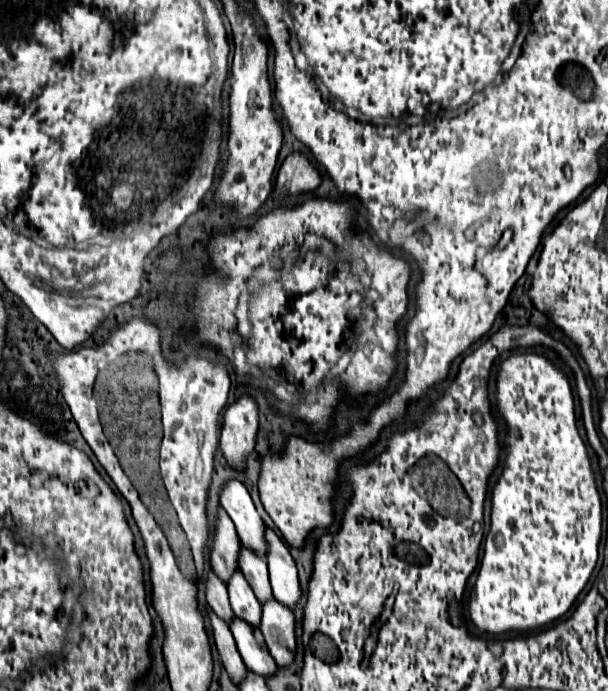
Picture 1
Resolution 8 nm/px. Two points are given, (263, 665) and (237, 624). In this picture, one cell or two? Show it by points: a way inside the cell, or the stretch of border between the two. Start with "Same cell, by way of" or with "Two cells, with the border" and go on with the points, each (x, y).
Same cell, by way of (244, 645)

